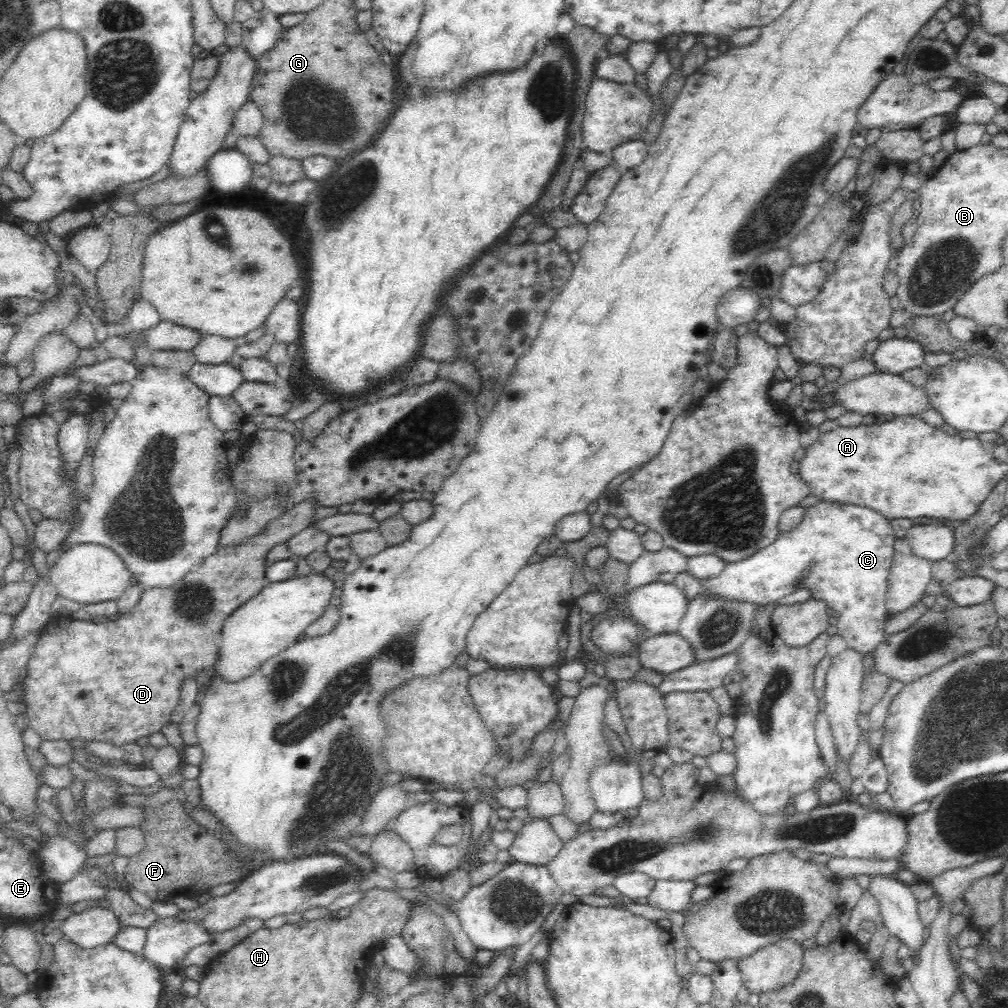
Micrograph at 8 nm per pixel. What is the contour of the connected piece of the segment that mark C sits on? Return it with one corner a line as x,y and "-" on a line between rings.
820,500
805,509
802,522
792,530
778,534
772,544
752,553
748,558
726,563
724,570
714,578
700,579
702,592
706,591
724,600
736,599
764,605
778,602
798,589
808,589
811,598
825,602
828,608
834,610
834,616
838,619
838,634
845,639
849,648
862,655
873,653
885,640
884,628
890,617
886,606
887,582
893,565
893,546
897,539
890,525
891,519
865,506
850,503

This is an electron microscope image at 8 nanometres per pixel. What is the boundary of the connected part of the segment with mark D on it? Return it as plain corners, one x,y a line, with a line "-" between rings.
312,499
303,500
270,522
260,534
236,546
220,546
180,582
166,588
143,589
140,602
116,622
96,624
62,615
51,618
41,629
27,663
28,673
21,680
29,726
46,740
101,740
117,747
161,732
180,702
182,682
196,680
198,672
216,666
220,658
222,626
228,615
264,588
262,580
268,551
310,526
317,508

